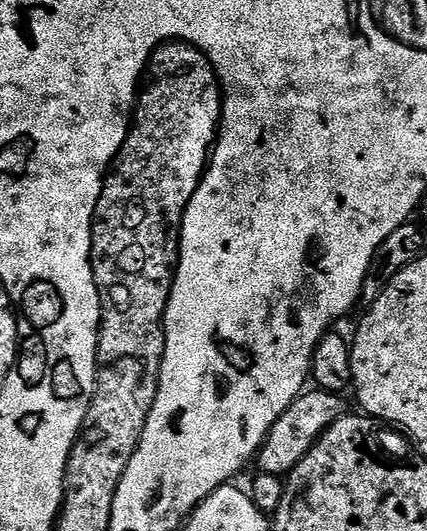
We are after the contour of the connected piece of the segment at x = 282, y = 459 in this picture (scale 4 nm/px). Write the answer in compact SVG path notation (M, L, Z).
M318 388L308 389L300 394L299 398L291 405L282 416L273 424L273 428L263 441L257 455L258 469L264 474L277 474L286 476L308 452L314 448L317 441L338 418L344 417L344 399L338 394L329 394Z

